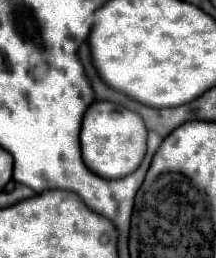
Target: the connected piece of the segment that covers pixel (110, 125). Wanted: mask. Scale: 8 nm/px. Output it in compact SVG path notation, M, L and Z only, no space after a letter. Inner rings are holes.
M93 102L85 116L81 126L81 154L85 166L103 178L123 178L135 172L145 156L147 150L147 130L139 114L109 104L109 102Z

